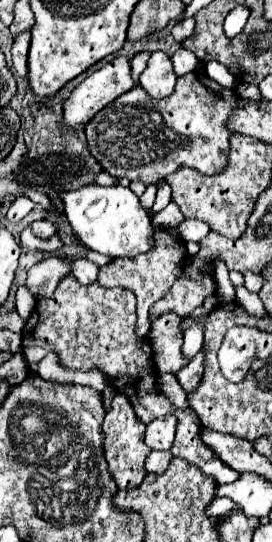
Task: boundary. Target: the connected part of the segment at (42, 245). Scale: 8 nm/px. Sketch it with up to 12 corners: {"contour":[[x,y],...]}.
{"contour":[[28,227],[20,235],[26,251],[56,251],[60,239],[36,237]]}

